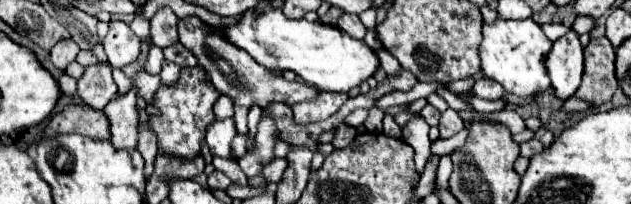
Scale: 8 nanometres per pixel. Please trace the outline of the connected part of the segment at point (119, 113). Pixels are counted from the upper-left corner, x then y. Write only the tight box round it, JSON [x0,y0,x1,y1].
[104,89,138,149]

